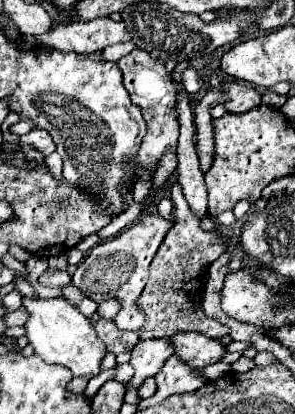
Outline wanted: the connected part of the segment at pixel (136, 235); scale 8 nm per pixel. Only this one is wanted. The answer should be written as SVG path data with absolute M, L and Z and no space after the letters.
M157 214L141 216L139 222L133 222L119 236L101 242L93 250L89 250L89 256L79 264L77 272L73 274L73 286L77 286L87 298L95 302L117 298L121 302L121 310L115 316L115 324L121 330L141 330L145 324L145 314L137 306L137 298L145 288L149 276L149 264L159 244L163 242L165 234L169 232L171 224L173 220L165 220Z

